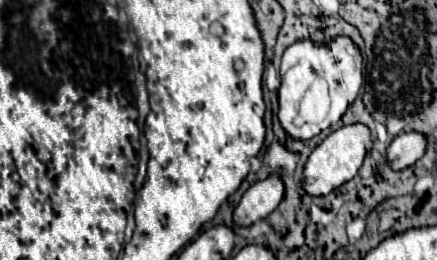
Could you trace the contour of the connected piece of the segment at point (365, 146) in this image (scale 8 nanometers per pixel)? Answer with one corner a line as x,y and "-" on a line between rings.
350,124
350,126
338,128
336,132
326,136
324,142
320,146
316,146
316,150
310,154
310,158
304,166
304,174
302,174
304,190
312,196
322,196
322,194
328,194
334,188
342,186
344,182
352,180
356,176
356,172
360,170
364,156
372,150
372,146
374,146
374,142
372,142
372,134
370,134
368,126

